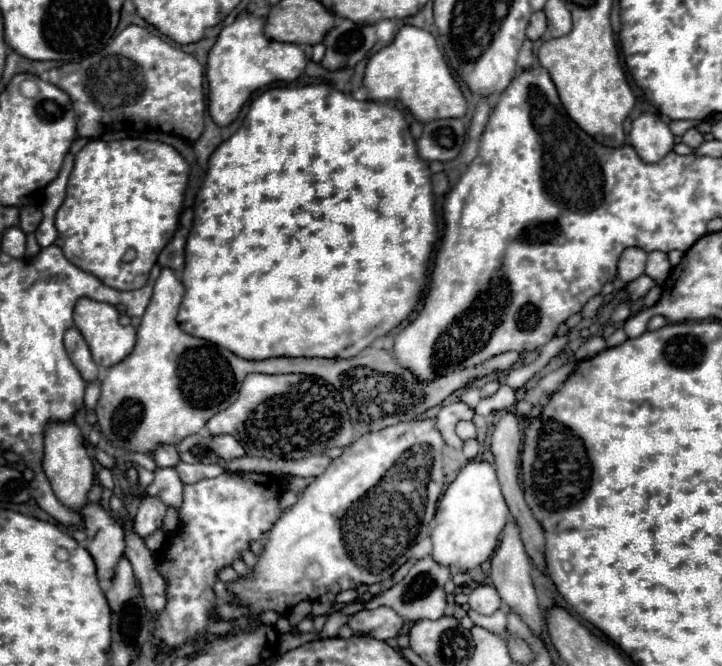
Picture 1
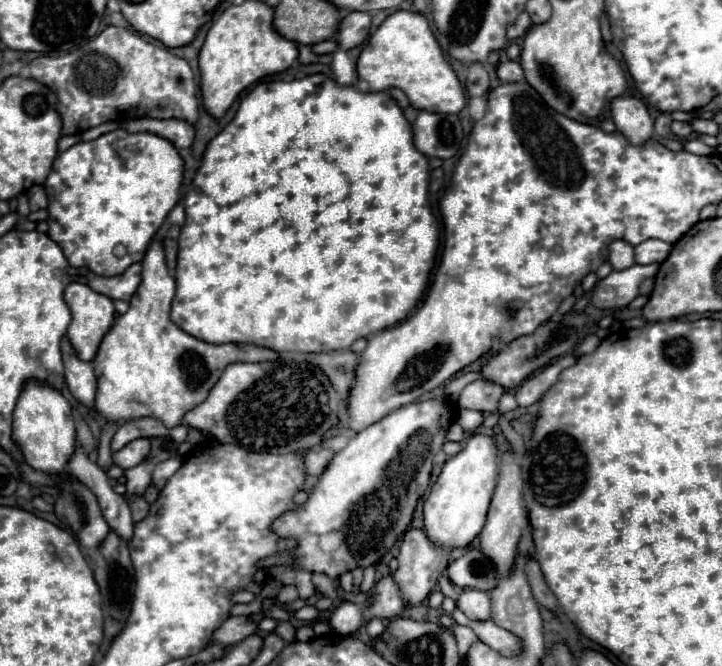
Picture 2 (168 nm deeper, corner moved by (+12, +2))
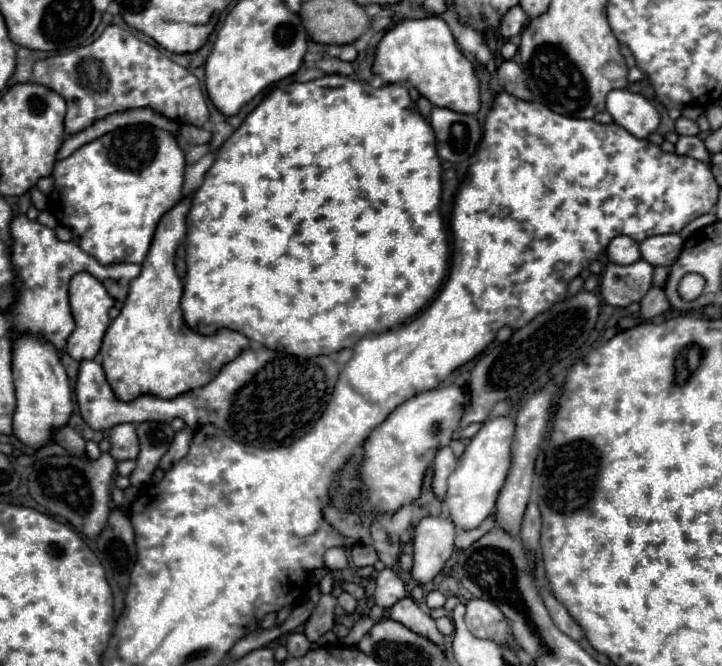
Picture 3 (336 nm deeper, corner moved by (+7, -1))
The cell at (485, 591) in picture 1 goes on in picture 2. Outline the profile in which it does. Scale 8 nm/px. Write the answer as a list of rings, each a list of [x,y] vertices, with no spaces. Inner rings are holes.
[[[464,590],[456,606],[470,620],[490,620],[490,596],[480,590]]]

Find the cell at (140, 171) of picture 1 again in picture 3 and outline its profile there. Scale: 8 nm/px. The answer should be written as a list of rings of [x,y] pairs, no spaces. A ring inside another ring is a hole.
[[[125,127],[117,133],[107,133],[71,153],[67,159],[55,163],[53,179],[55,191],[61,201],[61,225],[69,227],[73,233],[73,243],[77,243],[85,253],[95,257],[101,265],[111,263],[141,263],[149,245],[153,241],[153,225],[181,201],[185,175],[185,155],[179,149],[177,139],[157,127]]]

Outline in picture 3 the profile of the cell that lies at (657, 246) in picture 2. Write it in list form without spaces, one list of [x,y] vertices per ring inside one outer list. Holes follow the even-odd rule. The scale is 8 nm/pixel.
[[[675,233],[655,235],[639,245],[641,257],[649,261],[653,267],[669,267],[679,257],[681,247],[683,247],[683,239],[681,235]]]

